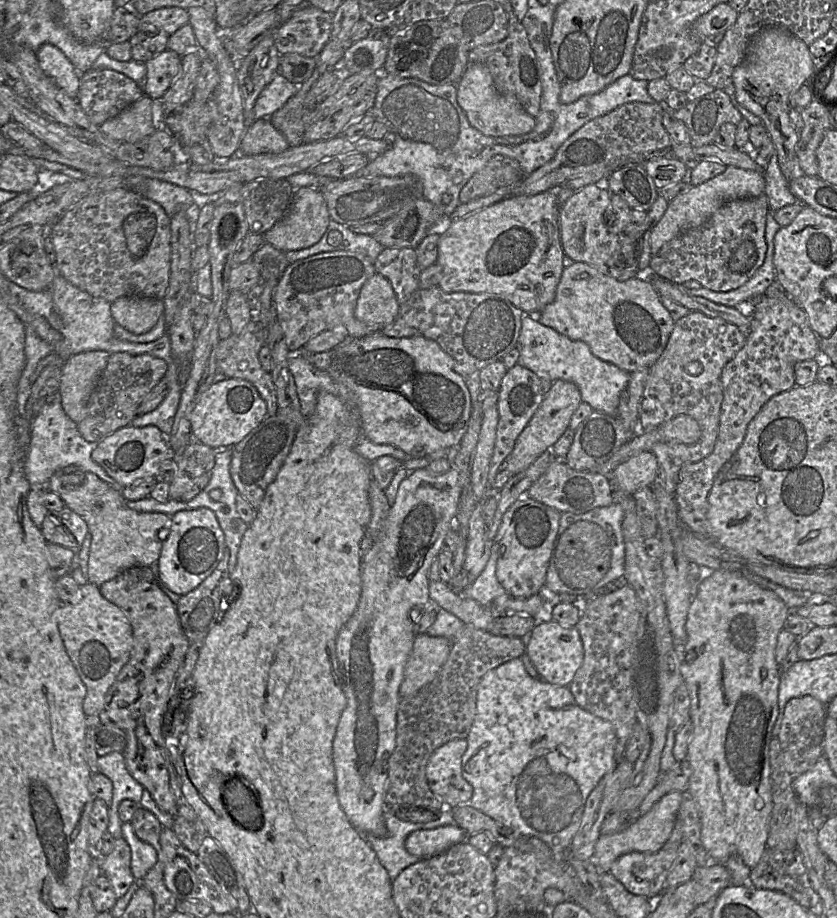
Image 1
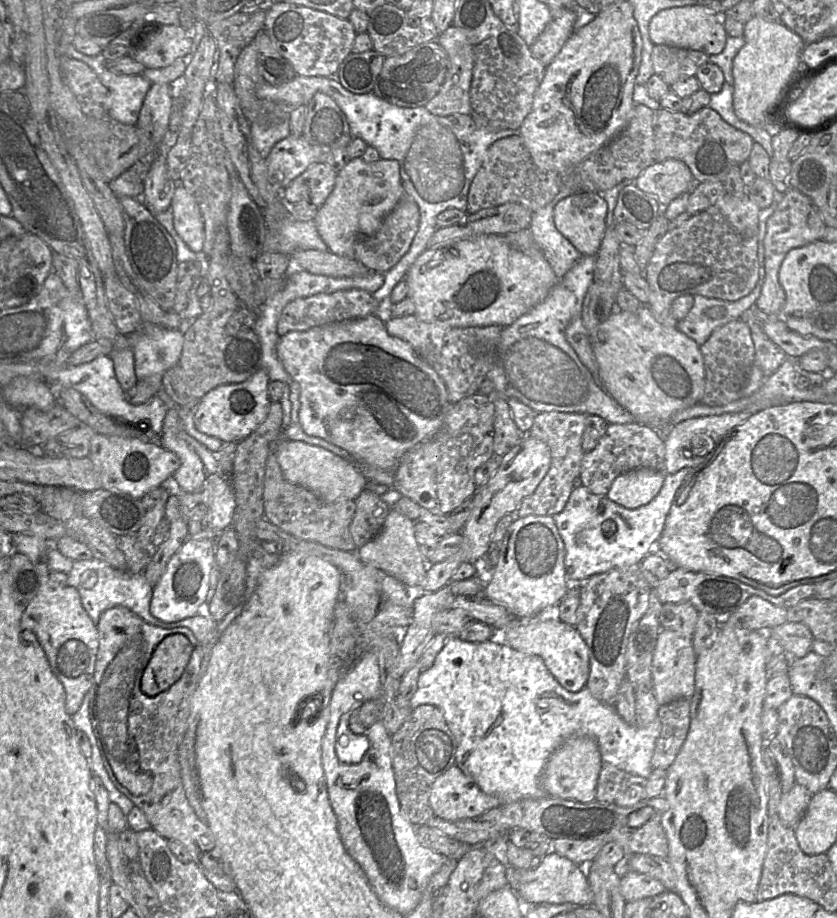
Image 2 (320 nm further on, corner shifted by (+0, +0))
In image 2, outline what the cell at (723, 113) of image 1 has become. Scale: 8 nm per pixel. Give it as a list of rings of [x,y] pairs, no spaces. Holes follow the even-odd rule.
[[[710,107],[693,114],[672,112],[665,108],[654,111],[654,161],[678,159],[689,167],[698,182],[723,182],[729,169],[749,158],[754,140],[747,133],[731,126]]]

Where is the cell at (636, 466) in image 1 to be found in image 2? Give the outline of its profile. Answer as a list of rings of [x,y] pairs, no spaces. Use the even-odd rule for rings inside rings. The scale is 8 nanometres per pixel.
[[[650,469],[625,472],[615,478],[605,497],[624,508],[636,509],[653,500],[664,478],[664,472]]]

